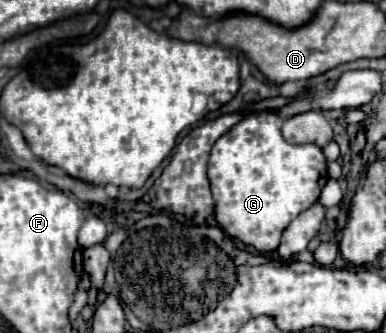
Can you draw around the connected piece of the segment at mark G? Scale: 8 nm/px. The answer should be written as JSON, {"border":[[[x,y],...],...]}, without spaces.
{"border":[[[248,113],[230,127],[216,143],[208,161],[208,179],[216,199],[216,221],[230,235],[246,245],[254,245],[260,253],[274,253],[280,245],[282,231],[298,213],[318,201],[328,181],[326,159],[318,145],[290,145],[280,133],[280,117],[272,113]]]}

